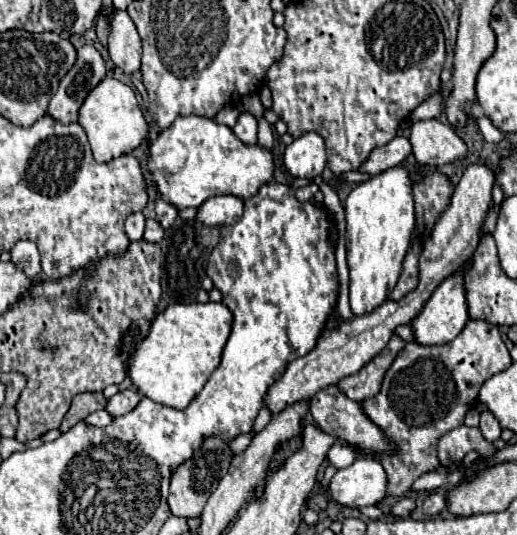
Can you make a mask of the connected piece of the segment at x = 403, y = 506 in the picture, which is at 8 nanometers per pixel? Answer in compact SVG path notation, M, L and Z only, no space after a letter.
M402 497L398 503L394 503L392 507L392 513L396 517L402 517L402 519L408 519L410 513L416 509L416 501L412 497Z

